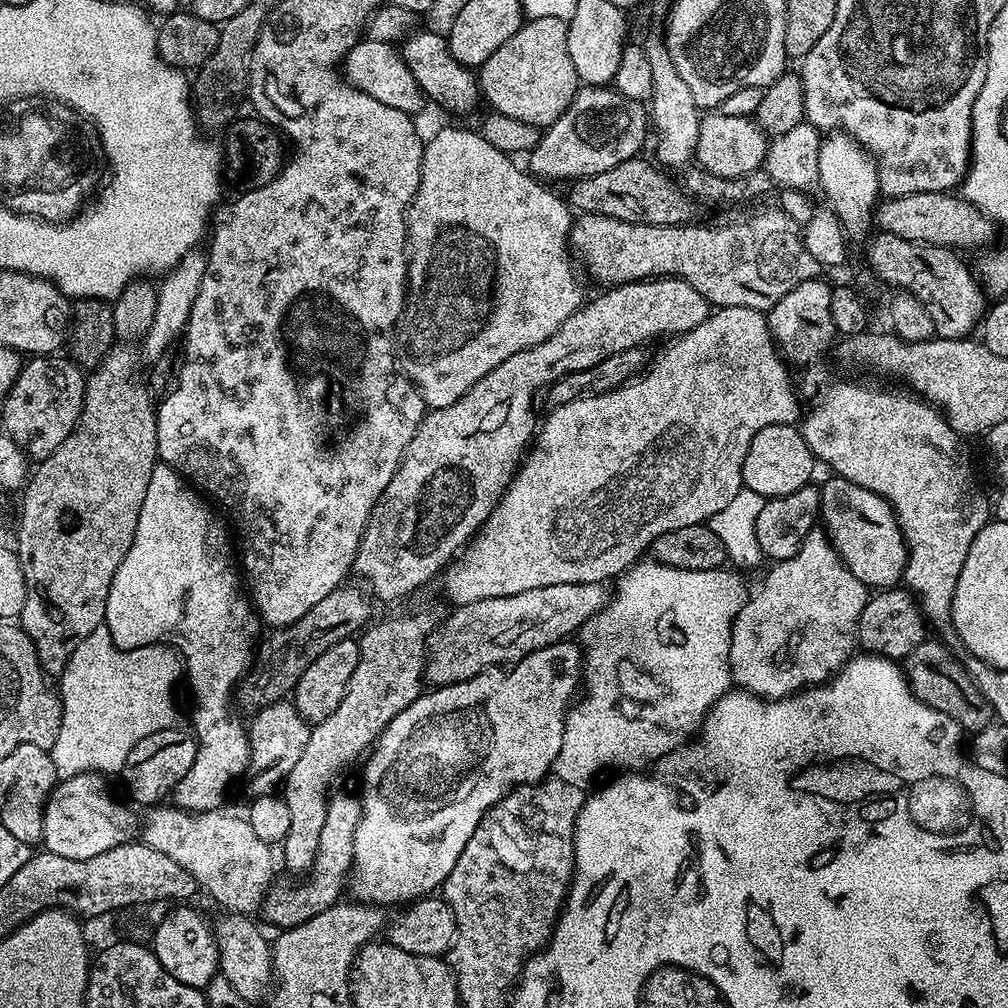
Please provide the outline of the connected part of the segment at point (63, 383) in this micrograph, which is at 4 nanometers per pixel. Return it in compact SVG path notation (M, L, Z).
M36 354L23 365L2 405L3 431L29 457L54 454L74 430L84 405L85 369L64 354Z

